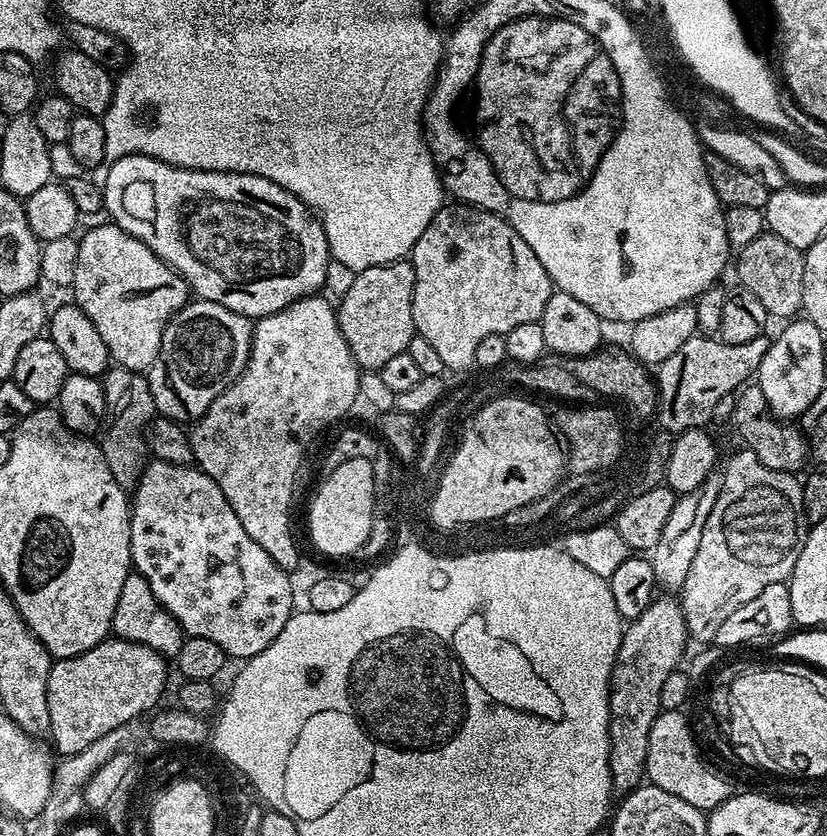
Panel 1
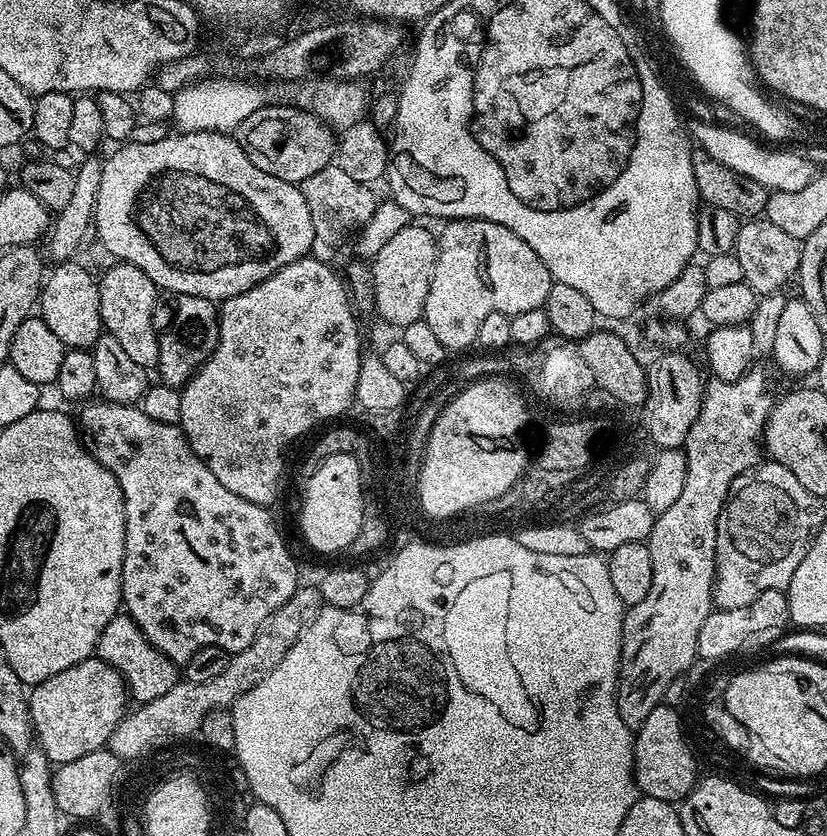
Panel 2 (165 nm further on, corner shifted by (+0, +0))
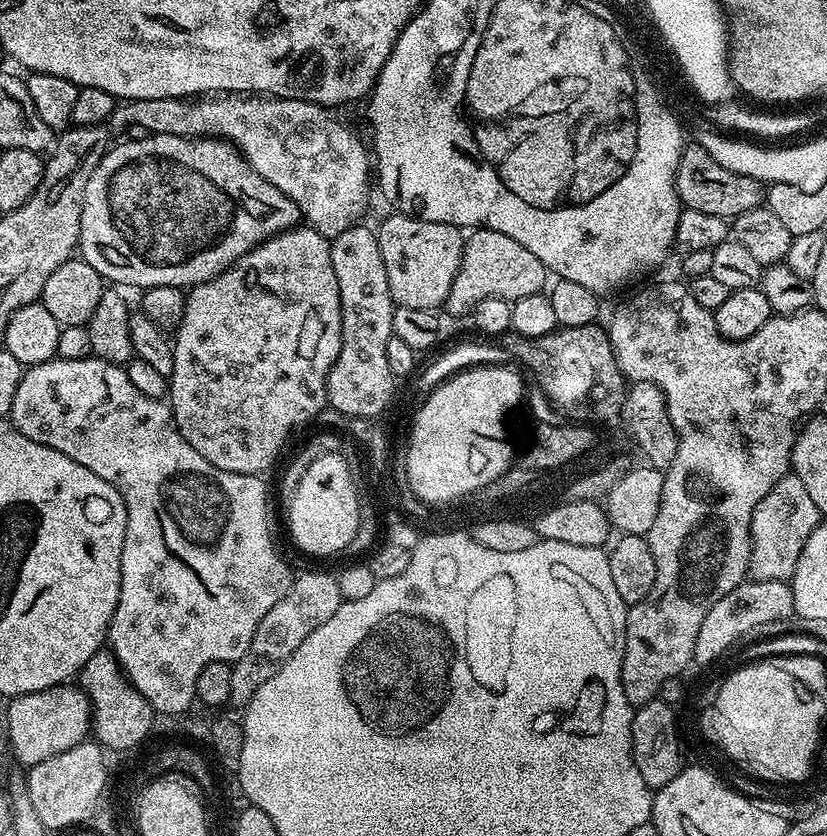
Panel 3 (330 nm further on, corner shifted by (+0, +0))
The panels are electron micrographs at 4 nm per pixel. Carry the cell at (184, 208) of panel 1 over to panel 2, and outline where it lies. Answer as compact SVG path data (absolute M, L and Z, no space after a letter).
M181 131L180 136L164 136L161 140L152 140L149 144L125 143L112 157L104 160L102 170L102 186L98 186L98 198L96 199L96 211L94 213L94 236L100 239L100 244L116 256L117 261L133 264L154 282L157 289L168 292L176 292L177 297L197 296L206 298L213 302L223 302L258 286L266 278L270 278L284 266L301 260L309 255L314 242L313 223L310 222L310 211L306 207L306 201L300 193L297 185L284 182L280 178L274 178L263 170L258 170L253 162L242 150L242 146L231 135L223 132L185 132Z

